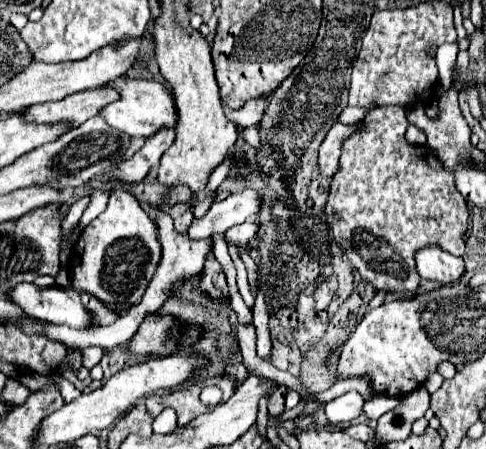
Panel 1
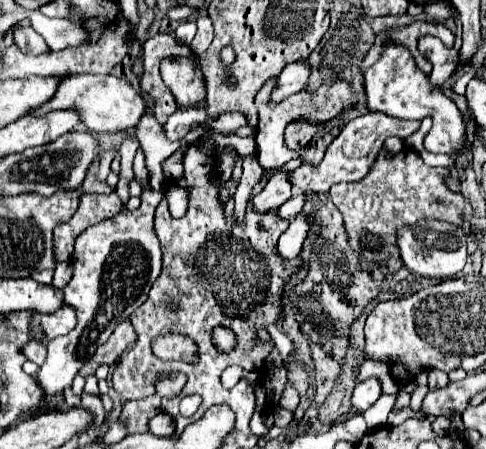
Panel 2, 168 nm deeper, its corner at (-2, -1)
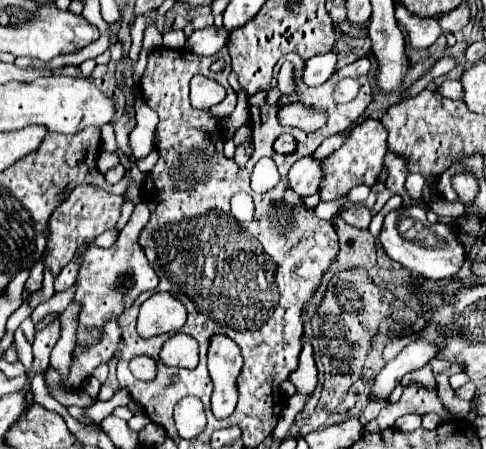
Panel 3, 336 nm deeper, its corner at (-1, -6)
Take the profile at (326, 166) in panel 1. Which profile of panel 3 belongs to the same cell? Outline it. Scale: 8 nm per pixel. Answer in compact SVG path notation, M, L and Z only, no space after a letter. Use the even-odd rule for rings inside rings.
M368 117L358 127L354 127L348 141L324 161L326 163L326 175L322 177L322 187L320 187L322 201L338 199L338 197L346 195L356 185L372 187L378 181L380 171L384 167L386 149L388 149L386 147L386 127L378 119Z

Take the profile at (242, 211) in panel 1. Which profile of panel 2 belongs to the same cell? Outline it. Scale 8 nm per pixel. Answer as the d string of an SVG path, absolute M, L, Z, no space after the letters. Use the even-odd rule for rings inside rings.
M279 172L265 184L265 188L259 194L255 194L251 198L251 206L257 214L267 214L267 212L279 208L291 196L293 196L293 192L291 192L291 184L287 180L287 172Z

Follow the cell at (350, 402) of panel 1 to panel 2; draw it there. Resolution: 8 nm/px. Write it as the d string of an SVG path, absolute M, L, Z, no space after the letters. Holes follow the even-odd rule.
M373 378L357 384L357 388L353 390L351 396L351 410L357 410L359 414L363 414L377 398L381 396L381 384Z

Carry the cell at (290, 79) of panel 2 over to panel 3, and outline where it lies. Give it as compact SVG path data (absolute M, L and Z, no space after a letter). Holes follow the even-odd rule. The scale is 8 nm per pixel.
M324 53L324 55L314 55L306 61L304 69L304 83L308 87L316 87L330 79L330 75L336 71L336 53Z

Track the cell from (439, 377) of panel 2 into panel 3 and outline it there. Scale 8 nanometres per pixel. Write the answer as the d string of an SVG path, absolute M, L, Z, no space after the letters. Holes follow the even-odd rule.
M430 365L422 367L422 371L414 371L406 374L400 383L404 388L406 385L410 385L410 381L418 381L420 385L430 387L430 389L434 389L434 387L436 387L436 383L434 383L434 375L432 375L432 367L430 367Z

